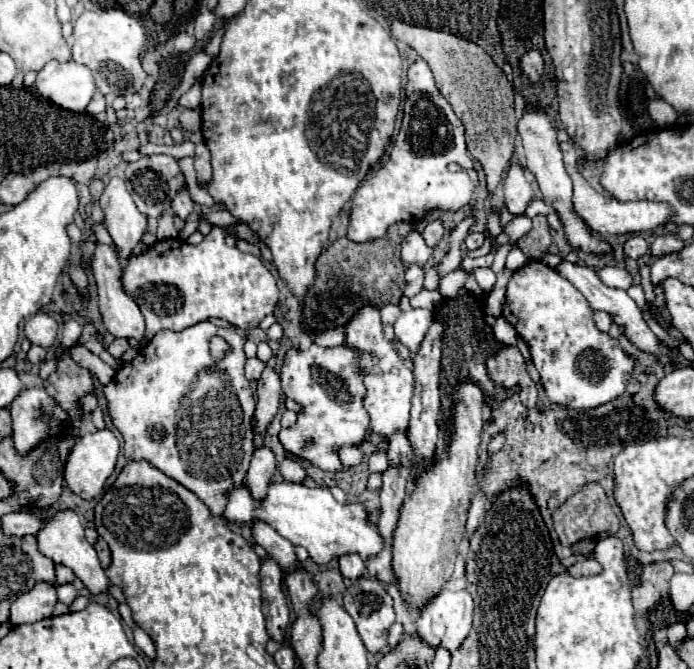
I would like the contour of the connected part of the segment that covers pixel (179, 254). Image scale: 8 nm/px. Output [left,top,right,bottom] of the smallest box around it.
[124,225,278,340]

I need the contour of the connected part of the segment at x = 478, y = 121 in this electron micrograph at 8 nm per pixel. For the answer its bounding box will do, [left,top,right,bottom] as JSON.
[390,20,516,192]

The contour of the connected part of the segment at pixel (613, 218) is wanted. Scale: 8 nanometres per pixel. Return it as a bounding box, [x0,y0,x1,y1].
[560,142,672,236]

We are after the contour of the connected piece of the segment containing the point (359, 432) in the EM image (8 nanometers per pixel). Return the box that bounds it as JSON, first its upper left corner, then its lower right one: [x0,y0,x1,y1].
[278,344,368,470]

